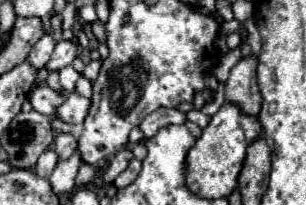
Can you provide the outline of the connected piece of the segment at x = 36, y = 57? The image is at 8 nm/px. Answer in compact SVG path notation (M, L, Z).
M44 35L44 37L32 47L28 61L30 61L36 69L42 69L42 67L48 63L48 59L50 59L50 55L52 55L52 51L54 51L54 45L56 45L54 37L52 37L52 35Z

